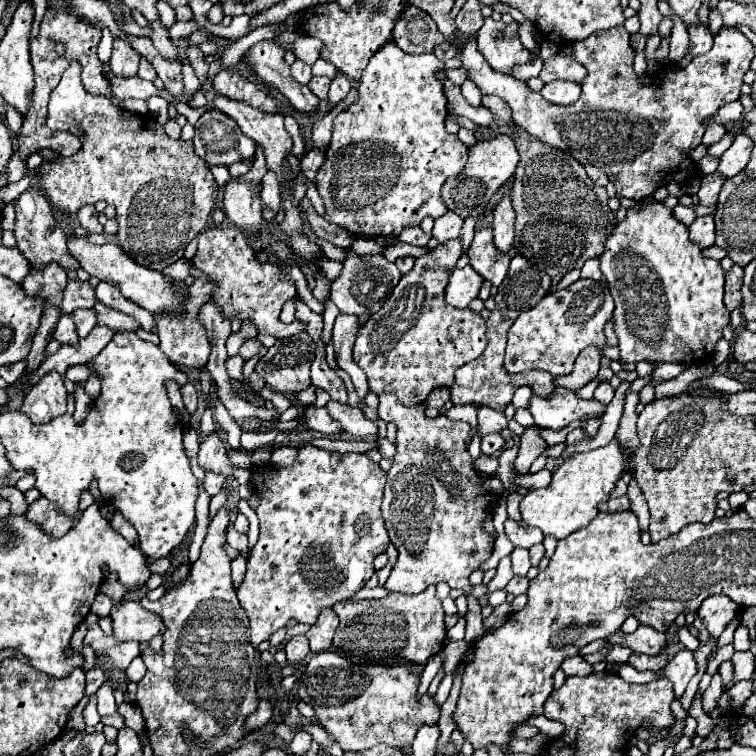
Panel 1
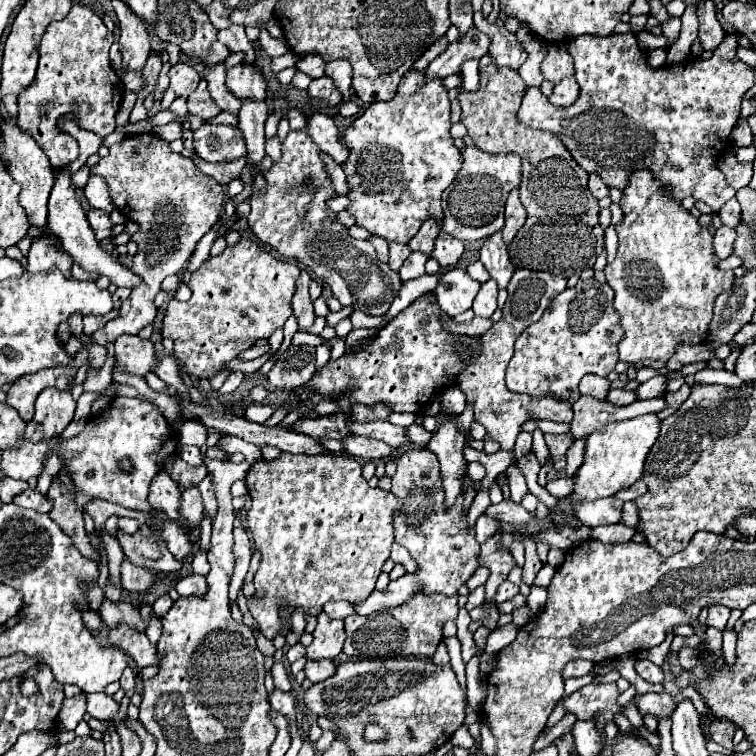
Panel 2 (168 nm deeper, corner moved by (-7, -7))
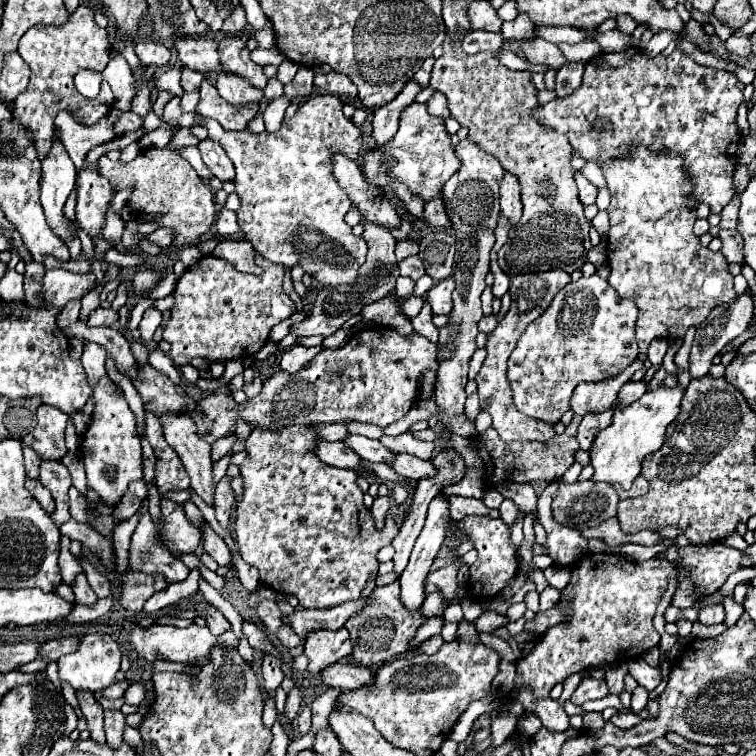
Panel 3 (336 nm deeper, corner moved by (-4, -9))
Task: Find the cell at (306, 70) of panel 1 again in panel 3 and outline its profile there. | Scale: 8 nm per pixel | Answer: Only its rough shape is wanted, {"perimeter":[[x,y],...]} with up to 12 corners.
{"perimeter":[[285,59],[277,79],[285,85],[295,77],[299,65]]}

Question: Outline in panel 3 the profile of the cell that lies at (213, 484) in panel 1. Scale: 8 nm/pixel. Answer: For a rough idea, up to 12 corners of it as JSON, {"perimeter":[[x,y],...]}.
{"perimeter":[[200,572],[155,593],[143,611],[152,615],[198,591]]}

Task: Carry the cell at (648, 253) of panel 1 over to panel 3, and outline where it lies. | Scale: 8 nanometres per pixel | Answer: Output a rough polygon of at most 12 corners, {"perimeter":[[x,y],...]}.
{"perimeter":[[675,151],[601,167],[641,353],[737,297]]}

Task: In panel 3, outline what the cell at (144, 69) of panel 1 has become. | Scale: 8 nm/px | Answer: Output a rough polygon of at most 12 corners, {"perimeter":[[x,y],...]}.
{"perimeter":[[153,41],[135,43],[143,65],[169,63],[169,49]]}

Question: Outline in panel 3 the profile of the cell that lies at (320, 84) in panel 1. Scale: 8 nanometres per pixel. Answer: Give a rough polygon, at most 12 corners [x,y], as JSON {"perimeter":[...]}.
{"perimeter":[[341,73],[315,75],[315,87],[355,99],[357,87]]}

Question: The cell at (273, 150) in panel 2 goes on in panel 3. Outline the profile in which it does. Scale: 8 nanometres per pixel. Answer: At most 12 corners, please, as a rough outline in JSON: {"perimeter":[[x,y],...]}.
{"perimeter":[[273,99],[263,119],[269,133],[279,131],[289,99]]}

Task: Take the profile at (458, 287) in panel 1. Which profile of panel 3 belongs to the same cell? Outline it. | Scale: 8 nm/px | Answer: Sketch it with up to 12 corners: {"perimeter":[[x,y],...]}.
{"perimeter":[[447,277],[427,291],[435,315],[449,315],[455,289]]}

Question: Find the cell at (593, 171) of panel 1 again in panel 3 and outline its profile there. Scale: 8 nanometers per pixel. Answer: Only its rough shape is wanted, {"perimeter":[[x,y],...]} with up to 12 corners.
{"perimeter":[[581,171],[577,175],[579,201],[593,205],[597,185],[593,185]]}

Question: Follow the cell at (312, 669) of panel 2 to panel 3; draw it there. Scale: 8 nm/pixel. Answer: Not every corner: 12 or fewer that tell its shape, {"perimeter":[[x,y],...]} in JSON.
{"perimeter":[[333,663],[321,683],[351,691],[373,683],[373,671],[355,663]]}

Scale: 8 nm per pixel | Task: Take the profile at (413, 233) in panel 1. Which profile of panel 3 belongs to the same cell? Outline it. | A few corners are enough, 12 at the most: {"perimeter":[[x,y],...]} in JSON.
{"perimeter":[[441,195],[425,203],[423,223],[451,227]]}

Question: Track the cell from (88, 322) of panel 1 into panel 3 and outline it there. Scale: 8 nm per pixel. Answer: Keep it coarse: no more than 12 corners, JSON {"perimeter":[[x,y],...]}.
{"perimeter":[[97,307],[89,327],[111,327],[119,321],[117,311]]}

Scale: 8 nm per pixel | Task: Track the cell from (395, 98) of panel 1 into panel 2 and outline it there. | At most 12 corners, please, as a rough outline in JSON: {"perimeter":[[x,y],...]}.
{"perimeter":[[442,81],[344,133],[356,225],[408,243],[460,171]]}

